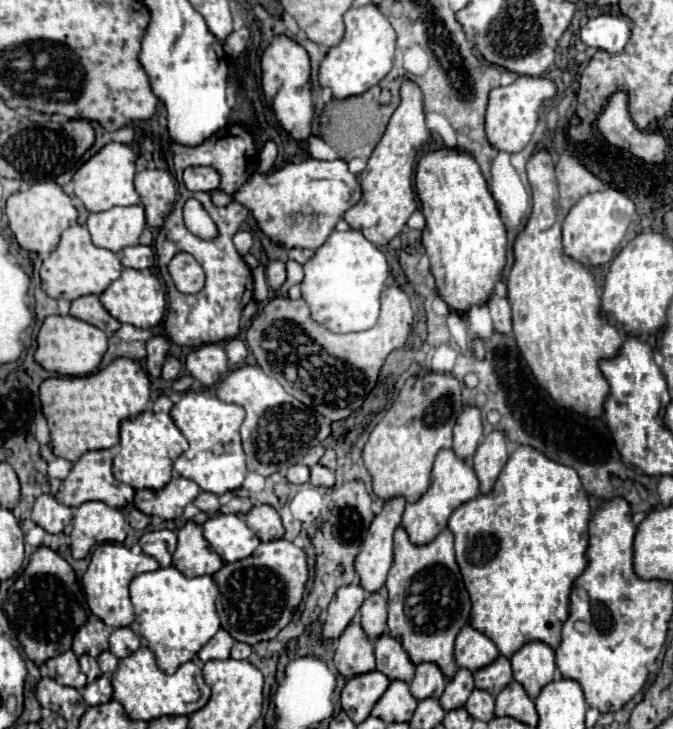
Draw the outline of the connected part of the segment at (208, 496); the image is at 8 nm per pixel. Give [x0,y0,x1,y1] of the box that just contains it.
[194,492,220,516]

